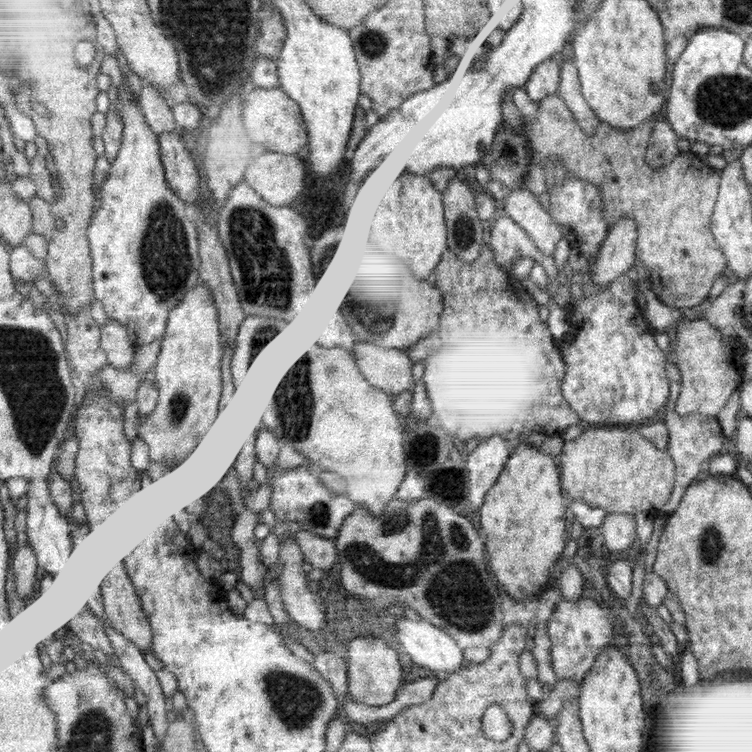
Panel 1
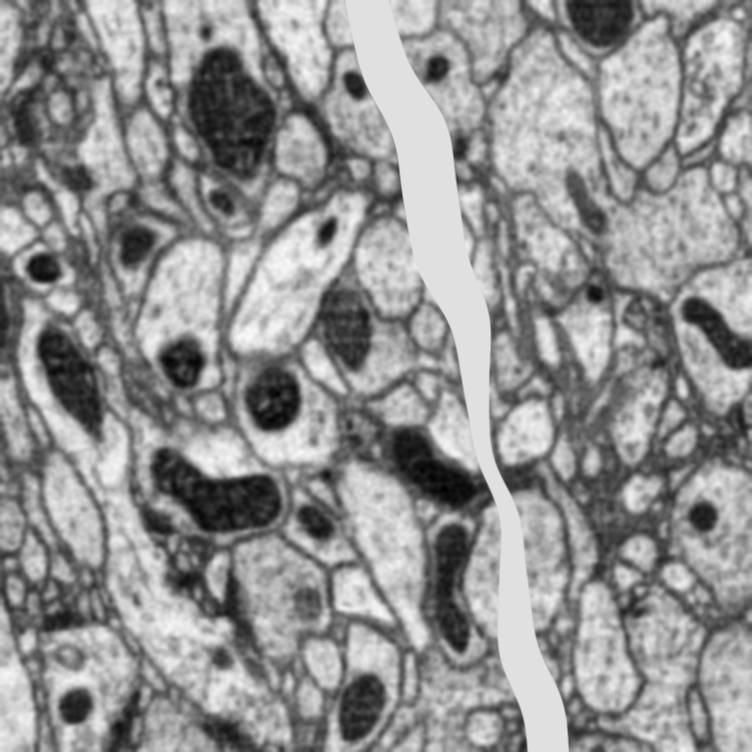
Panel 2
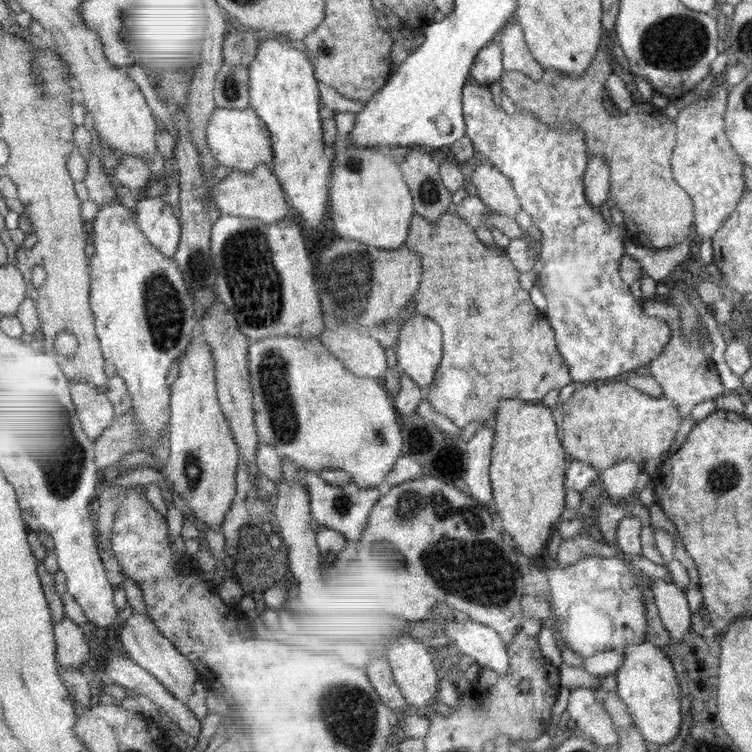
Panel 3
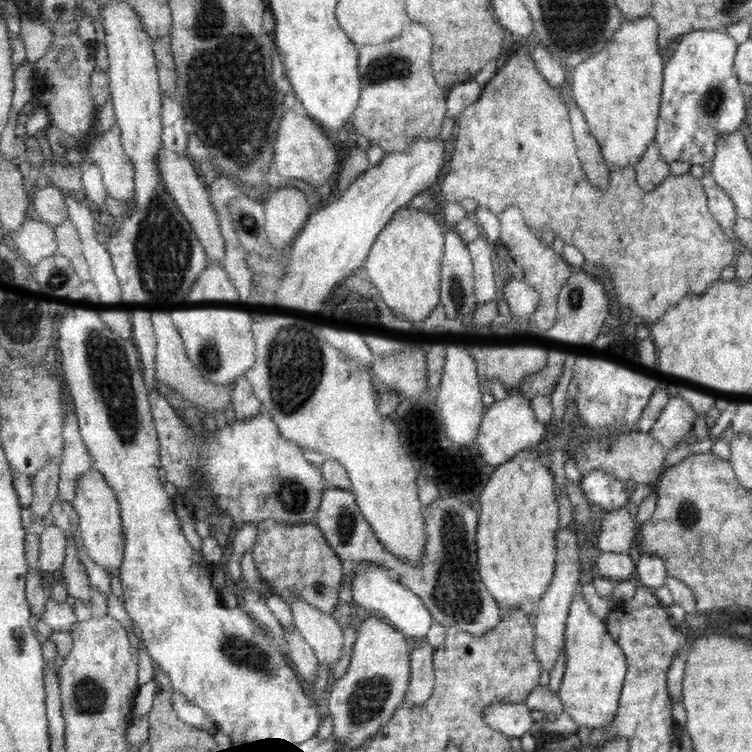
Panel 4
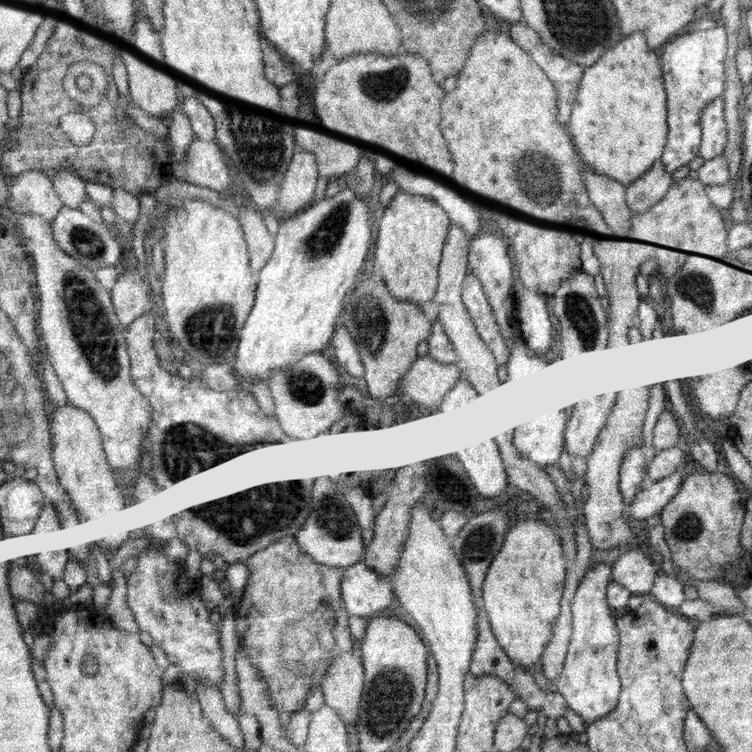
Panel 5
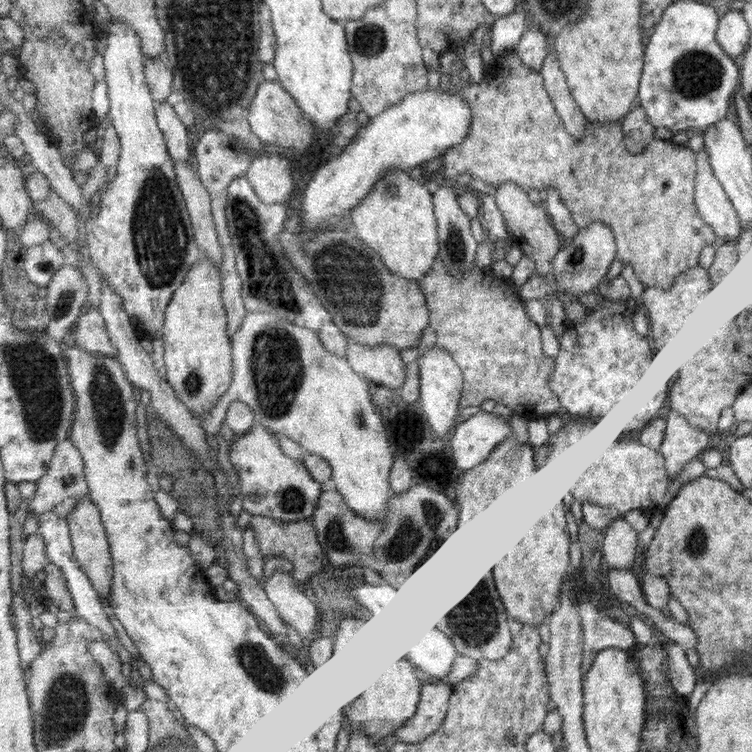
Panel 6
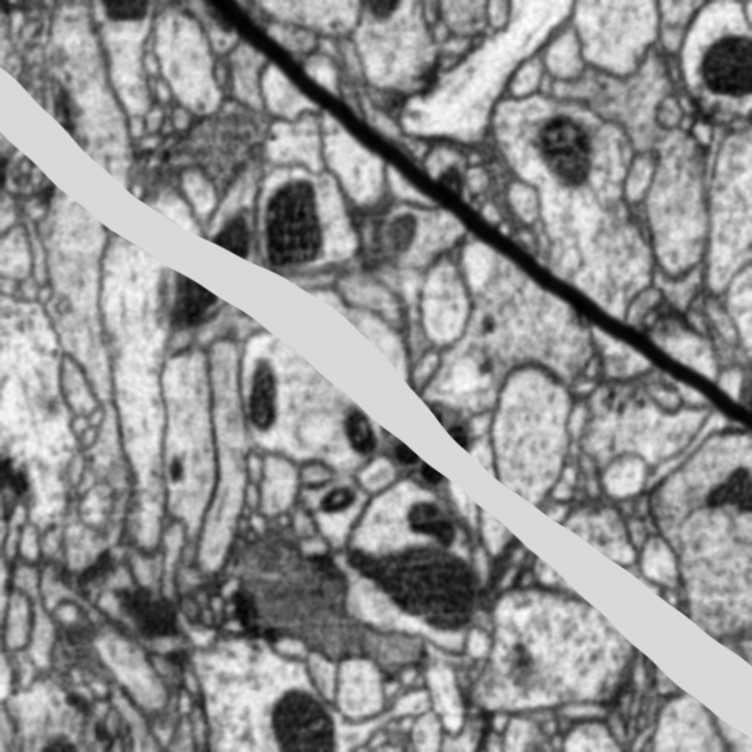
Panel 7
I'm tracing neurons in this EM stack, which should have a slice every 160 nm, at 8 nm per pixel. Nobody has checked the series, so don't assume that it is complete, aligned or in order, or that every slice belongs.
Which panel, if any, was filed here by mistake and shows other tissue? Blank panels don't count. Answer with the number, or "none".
none

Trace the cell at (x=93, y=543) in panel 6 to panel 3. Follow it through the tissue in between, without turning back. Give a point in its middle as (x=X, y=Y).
(x=141, y=640)

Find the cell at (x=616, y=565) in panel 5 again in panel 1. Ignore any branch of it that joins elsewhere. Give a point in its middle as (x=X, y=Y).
(x=618, y=529)

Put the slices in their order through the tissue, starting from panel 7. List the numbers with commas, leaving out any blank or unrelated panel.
7, 3, 1, 6, 4, 2, 5

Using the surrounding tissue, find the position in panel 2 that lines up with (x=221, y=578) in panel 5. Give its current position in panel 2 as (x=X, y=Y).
(x=199, y=574)

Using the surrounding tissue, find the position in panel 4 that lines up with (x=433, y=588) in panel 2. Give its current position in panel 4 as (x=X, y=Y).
(x=447, y=574)

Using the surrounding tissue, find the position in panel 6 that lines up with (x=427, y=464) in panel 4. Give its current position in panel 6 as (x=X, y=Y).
(x=412, y=462)

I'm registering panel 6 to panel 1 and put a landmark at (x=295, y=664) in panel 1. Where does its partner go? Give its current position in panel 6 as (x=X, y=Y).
(x=279, y=648)

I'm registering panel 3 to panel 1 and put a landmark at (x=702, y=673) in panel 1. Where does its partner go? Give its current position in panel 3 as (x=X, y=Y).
(x=722, y=613)

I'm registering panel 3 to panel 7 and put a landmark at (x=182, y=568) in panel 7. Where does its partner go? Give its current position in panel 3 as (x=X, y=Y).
(x=216, y=585)

